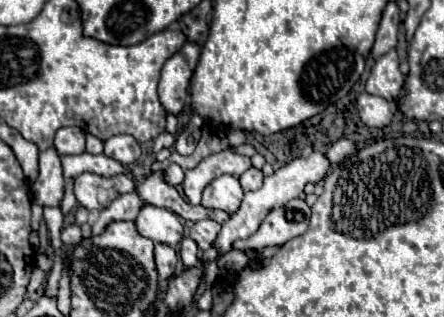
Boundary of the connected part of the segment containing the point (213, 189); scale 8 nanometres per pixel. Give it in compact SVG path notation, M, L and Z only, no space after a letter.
M221 175L205 187L201 205L211 207L211 209L221 209L227 213L235 213L239 209L241 201L243 201L243 189L241 189L239 181L235 177Z

